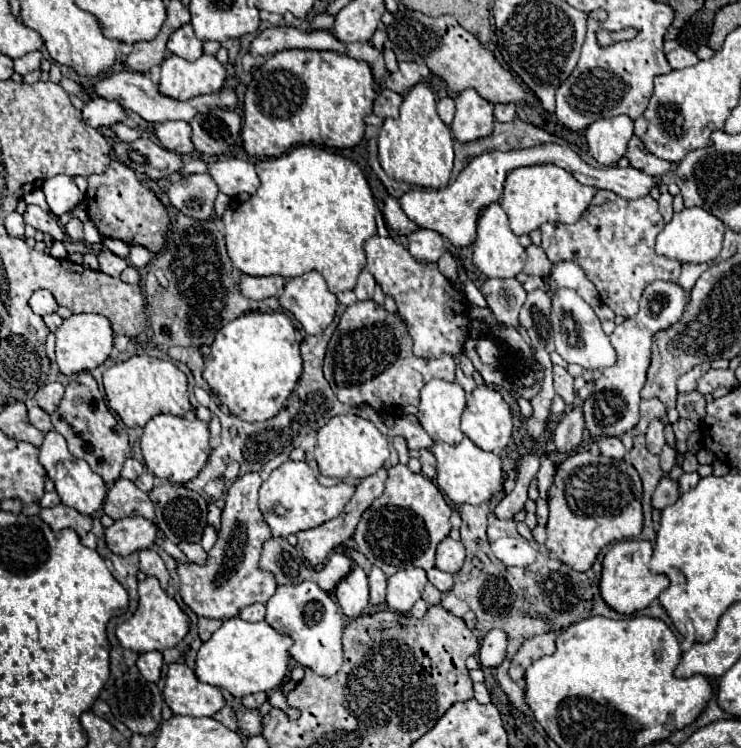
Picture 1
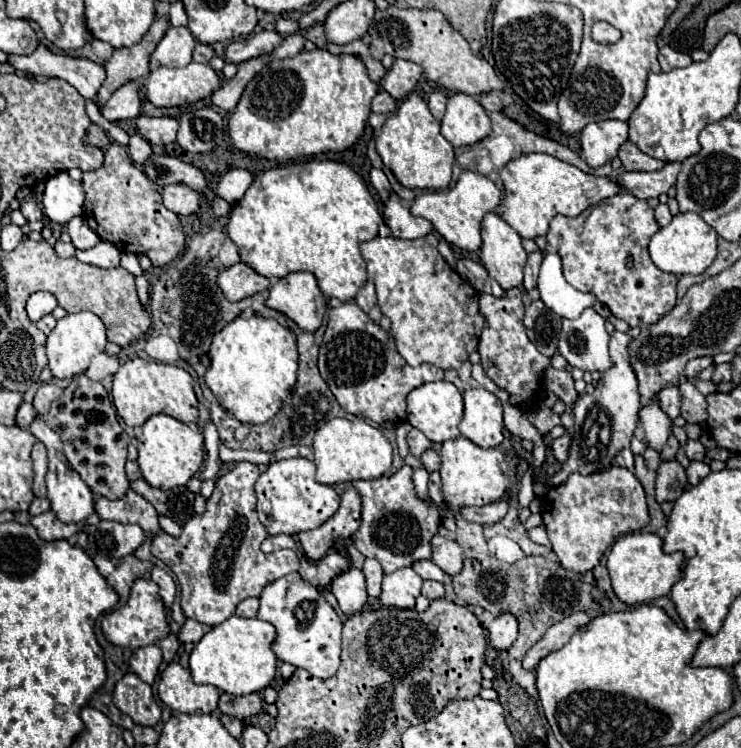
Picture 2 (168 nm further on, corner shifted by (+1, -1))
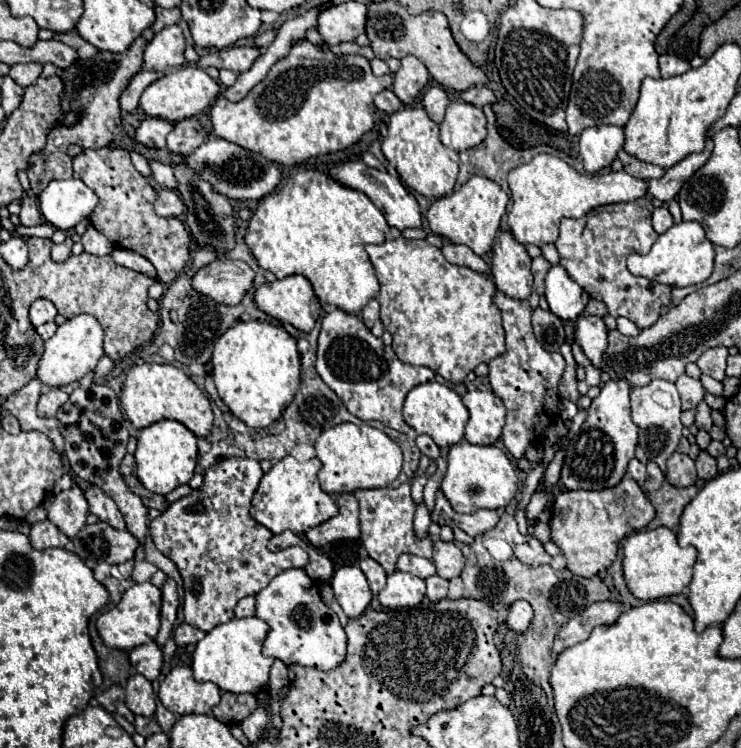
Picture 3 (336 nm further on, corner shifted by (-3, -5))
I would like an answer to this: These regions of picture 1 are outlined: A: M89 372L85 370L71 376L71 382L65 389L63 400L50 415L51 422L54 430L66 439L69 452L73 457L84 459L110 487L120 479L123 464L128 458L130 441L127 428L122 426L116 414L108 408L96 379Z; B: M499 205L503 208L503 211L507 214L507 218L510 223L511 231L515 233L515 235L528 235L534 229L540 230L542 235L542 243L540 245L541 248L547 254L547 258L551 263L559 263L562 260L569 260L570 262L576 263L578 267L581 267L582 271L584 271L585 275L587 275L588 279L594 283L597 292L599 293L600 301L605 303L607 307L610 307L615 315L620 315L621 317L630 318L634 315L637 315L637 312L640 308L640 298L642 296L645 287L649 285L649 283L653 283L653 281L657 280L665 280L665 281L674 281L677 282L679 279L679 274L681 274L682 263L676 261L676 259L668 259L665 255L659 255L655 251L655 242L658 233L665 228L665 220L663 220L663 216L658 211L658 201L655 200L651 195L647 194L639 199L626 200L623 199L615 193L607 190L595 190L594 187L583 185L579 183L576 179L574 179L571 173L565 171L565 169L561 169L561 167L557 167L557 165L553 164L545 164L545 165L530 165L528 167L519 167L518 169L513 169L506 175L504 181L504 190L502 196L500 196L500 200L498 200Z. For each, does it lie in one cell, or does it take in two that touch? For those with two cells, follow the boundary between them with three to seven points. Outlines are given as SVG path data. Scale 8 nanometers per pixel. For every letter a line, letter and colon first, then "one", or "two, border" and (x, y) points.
A: one
B: two, border (596, 190), (585, 211), (576, 221), (573, 223), (547, 221), (540, 229)

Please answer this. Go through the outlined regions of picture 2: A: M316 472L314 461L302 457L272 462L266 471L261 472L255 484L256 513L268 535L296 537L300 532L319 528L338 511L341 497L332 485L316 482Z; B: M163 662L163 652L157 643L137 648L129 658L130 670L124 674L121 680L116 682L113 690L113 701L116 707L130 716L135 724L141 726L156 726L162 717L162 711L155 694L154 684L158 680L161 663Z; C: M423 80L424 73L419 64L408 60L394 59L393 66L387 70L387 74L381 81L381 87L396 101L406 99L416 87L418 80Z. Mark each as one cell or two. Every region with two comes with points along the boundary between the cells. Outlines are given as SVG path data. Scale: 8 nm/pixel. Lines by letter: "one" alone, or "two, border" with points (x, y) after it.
A: one
B: two, border (129, 670), (141, 679), (153, 686)
C: one

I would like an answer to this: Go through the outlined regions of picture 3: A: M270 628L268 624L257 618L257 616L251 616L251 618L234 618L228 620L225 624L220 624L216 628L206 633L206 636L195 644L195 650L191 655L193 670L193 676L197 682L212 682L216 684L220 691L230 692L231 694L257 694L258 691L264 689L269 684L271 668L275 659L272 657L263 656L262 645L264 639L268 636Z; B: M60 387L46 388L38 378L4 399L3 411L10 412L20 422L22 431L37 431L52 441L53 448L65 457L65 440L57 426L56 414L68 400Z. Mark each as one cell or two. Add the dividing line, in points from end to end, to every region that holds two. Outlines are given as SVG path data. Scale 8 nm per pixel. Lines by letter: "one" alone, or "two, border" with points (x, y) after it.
A: one
B: two, border (45, 387), (37, 399), (36, 412), (41, 417), (54, 417)

